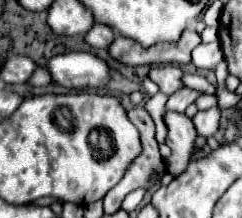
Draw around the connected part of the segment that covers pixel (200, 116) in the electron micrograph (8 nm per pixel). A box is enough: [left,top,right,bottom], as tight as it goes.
[193,108,219,136]

